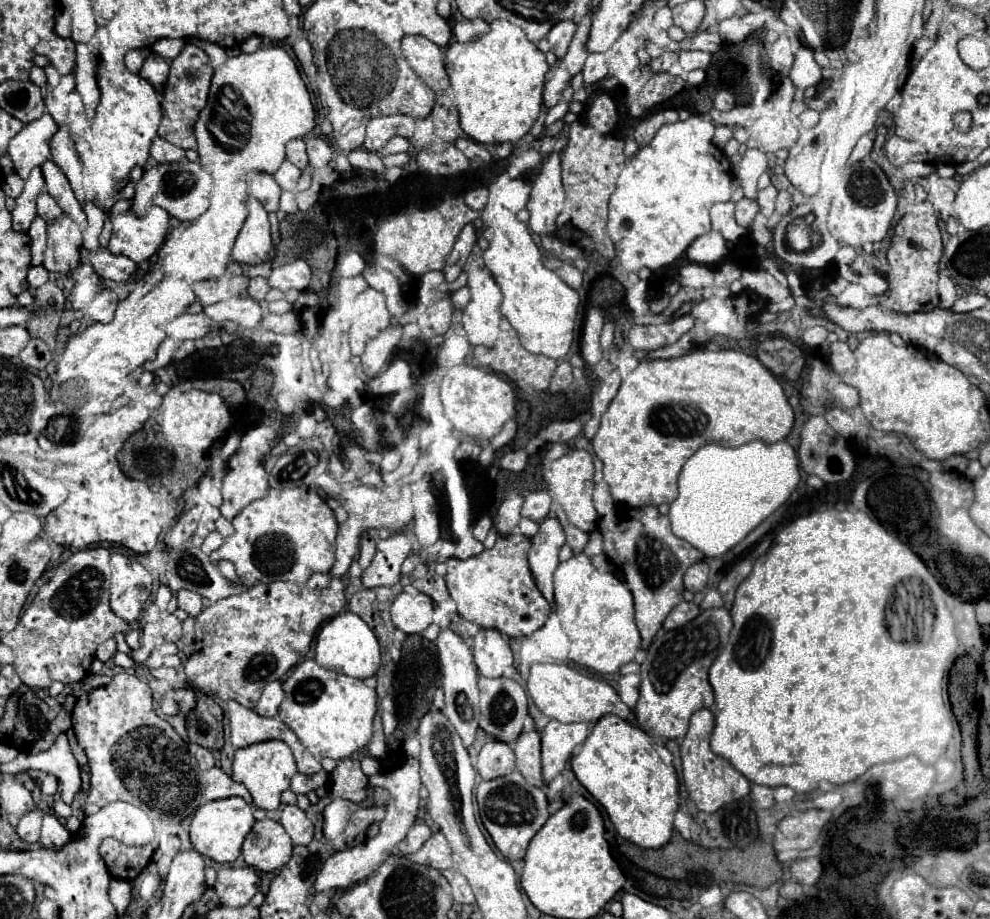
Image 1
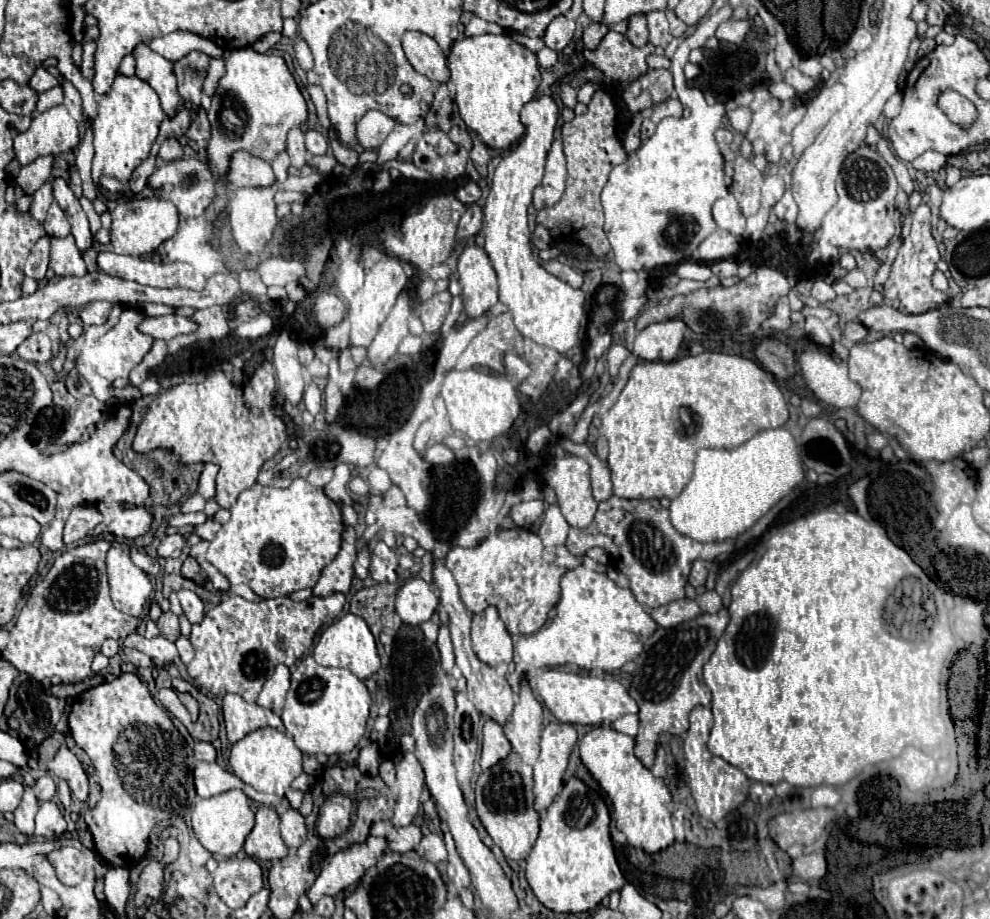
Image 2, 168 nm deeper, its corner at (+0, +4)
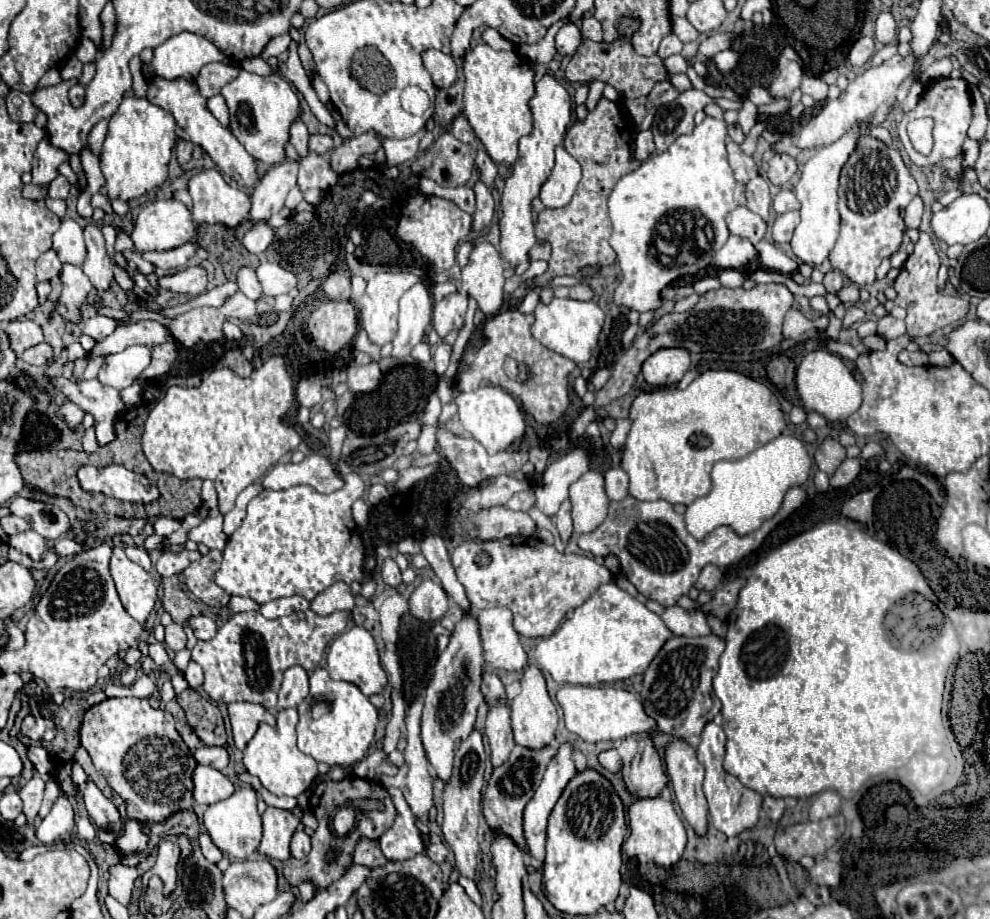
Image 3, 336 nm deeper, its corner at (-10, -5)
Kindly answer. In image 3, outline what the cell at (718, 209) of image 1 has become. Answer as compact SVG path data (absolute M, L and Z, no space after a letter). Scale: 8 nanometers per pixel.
M737 206L727 214L727 226L729 232L741 238L747 238L751 244L757 244L765 236L765 220L761 220L757 214L747 210L745 206Z

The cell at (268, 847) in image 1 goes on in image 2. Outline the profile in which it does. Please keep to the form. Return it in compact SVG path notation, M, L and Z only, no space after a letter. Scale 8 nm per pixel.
M273 807L257 809L255 827L245 839L245 853L261 861L277 861L287 855L287 845L279 835L279 815Z

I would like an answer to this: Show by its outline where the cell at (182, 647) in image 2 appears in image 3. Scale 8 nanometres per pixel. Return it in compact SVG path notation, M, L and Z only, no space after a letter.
M189 660L189 666L187 666L187 670L183 674L185 674L191 688L197 688L197 686L203 684L203 668L197 662Z

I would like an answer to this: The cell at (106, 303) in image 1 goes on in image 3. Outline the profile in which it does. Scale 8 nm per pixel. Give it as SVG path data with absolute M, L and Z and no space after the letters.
M97 314L93 318L89 318L83 326L83 334L95 338L95 340L103 340L105 336L109 336L113 330L117 328L117 320L115 318L109 318L109 316L103 316L103 314Z

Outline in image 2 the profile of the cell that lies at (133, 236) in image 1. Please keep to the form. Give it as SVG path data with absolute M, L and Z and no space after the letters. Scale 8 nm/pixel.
M161 197L151 199L133 199L133 201L121 201L111 211L113 225L111 225L111 243L115 253L123 255L147 255L155 251L163 241L175 235L179 225L179 213L177 207Z

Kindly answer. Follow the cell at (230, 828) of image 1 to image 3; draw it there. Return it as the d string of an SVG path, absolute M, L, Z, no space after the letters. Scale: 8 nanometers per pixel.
M237 788L227 800L215 802L207 808L203 824L213 844L229 858L245 860L249 858L261 842L261 816L257 812L257 794L253 788Z

